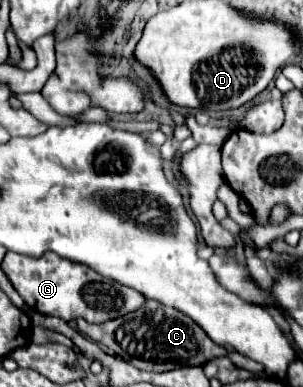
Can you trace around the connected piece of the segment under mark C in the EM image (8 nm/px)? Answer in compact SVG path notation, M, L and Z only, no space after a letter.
M145 301L145 305L133 311L129 319L117 317L101 325L77 319L77 329L83 335L91 337L93 341L109 347L111 351L115 351L115 355L123 357L141 371L171 371L179 367L201 367L207 361L215 357L225 357L229 353L225 347L215 345L207 337L207 333L203 333L203 329L195 325L195 321L191 321L187 315L157 301Z

